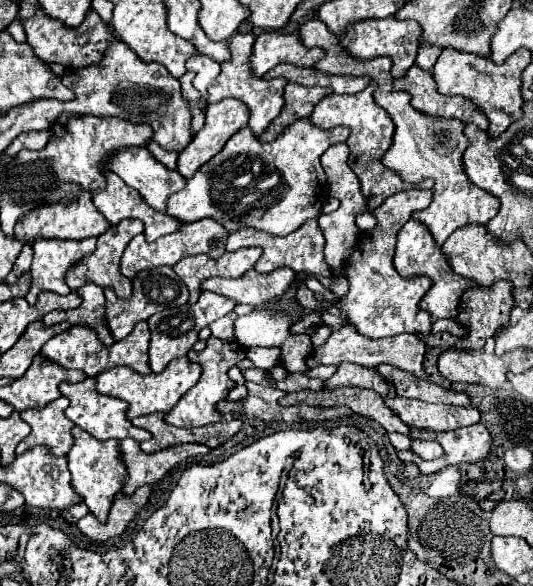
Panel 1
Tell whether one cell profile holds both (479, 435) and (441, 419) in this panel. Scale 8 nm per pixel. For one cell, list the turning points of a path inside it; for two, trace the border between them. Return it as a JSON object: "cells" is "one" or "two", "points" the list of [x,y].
{"cells":"two","points":[[409,427],[415,427],[420,428],[422,430],[435,431],[439,433],[458,430],[459,428],[473,426],[473,424],[480,423]]}

